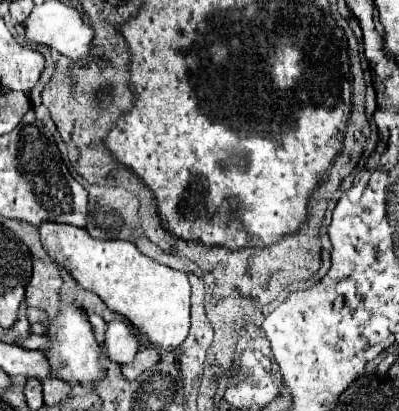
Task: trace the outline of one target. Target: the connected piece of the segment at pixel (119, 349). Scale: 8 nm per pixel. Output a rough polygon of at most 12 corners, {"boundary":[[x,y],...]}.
{"boundary":[[121,320],[107,324],[105,352],[129,364],[139,350],[139,338]]}

